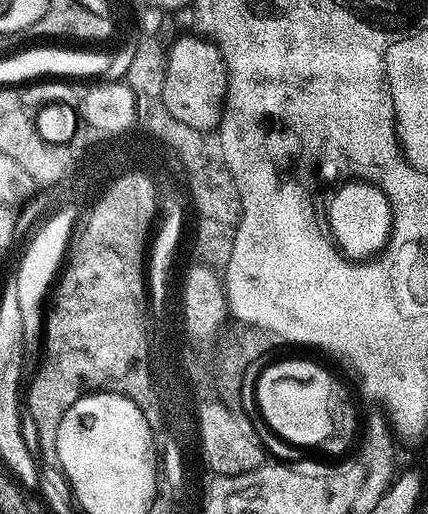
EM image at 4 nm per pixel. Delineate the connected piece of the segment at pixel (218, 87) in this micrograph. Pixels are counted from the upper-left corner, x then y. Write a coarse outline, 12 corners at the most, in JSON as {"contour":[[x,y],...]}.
{"contour":[[173,39],[166,110],[188,127],[219,128],[230,73],[211,39]]}

